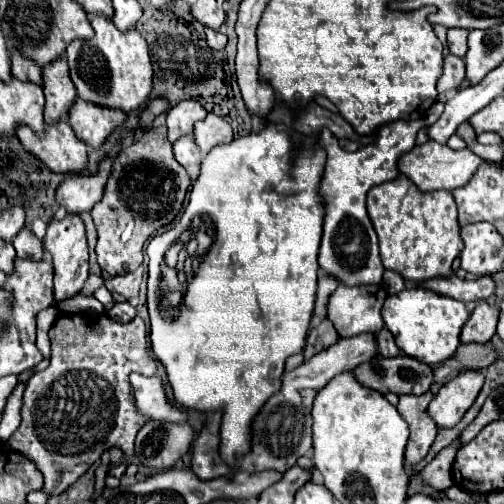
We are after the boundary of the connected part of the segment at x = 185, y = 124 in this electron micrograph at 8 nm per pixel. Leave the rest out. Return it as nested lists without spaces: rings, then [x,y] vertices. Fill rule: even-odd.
[[[182,101],[182,103],[174,105],[166,113],[166,125],[168,125],[170,143],[176,143],[178,139],[182,139],[186,135],[192,135],[194,125],[198,121],[204,121],[206,115],[208,115],[206,109],[196,101]]]

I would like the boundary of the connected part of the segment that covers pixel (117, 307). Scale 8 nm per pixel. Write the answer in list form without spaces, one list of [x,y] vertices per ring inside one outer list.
[[[118,301],[110,311],[106,311],[106,315],[118,323],[128,323],[136,315],[136,309],[128,301]]]

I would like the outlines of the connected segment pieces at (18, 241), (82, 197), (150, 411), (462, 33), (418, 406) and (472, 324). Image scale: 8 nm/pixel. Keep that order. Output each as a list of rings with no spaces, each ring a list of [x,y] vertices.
[[[22,229],[16,239],[12,241],[14,249],[16,249],[16,255],[20,259],[32,259],[32,261],[42,261],[44,257],[44,249],[42,249],[42,241],[34,237],[32,231],[28,229]]]
[[[110,157],[100,163],[100,173],[92,177],[84,175],[66,177],[64,183],[56,189],[56,203],[66,207],[70,215],[80,215],[84,211],[90,211],[102,199],[108,171],[110,171]]]
[[[130,373],[130,383],[134,389],[134,397],[136,397],[136,409],[148,421],[180,423],[186,419],[184,411],[168,403],[160,377],[144,377],[138,373]]]
[[[448,29],[448,49],[452,55],[464,57],[466,47],[466,39],[468,39],[468,29]]]
[[[430,391],[424,395],[418,395],[418,397],[416,395],[400,395],[398,411],[410,427],[410,439],[408,439],[406,453],[404,453],[406,465],[420,463],[436,437],[436,431],[438,431],[436,423],[426,413],[430,399],[432,399]]]
[[[480,301],[476,309],[472,311],[470,319],[462,327],[460,341],[462,343],[488,343],[494,333],[496,333],[496,323],[498,323],[498,313],[500,309],[496,305],[488,305]]]

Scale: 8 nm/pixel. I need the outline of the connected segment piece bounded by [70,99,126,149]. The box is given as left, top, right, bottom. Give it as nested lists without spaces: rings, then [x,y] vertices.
[[[78,99],[70,113],[70,125],[76,137],[92,149],[100,149],[106,143],[108,135],[124,121],[126,115],[122,111],[104,111],[104,107],[88,107],[88,103],[80,103]]]

